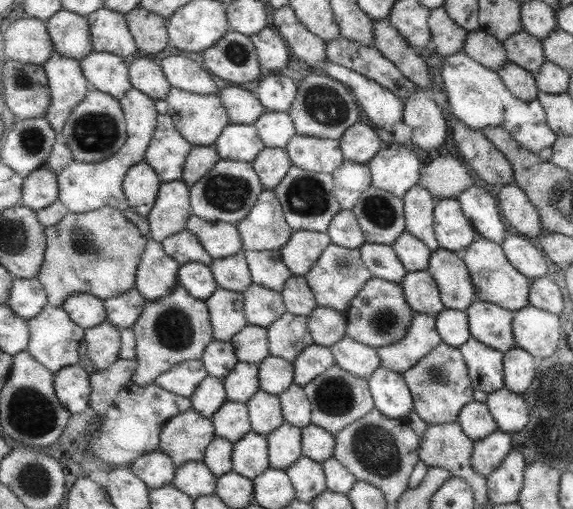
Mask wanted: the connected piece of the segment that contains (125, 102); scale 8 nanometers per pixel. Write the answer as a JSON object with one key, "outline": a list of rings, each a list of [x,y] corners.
{"outline":[[[134,87],[130,91],[126,91],[124,97],[119,98],[118,102],[124,111],[126,133],[128,133],[124,147],[110,159],[99,163],[76,162],[58,174],[59,201],[66,205],[66,208],[72,213],[96,211],[105,206],[122,211],[132,210],[132,206],[128,204],[128,199],[124,194],[124,180],[134,165],[145,161],[150,143],[156,133],[160,113],[157,110],[156,100]]]}

